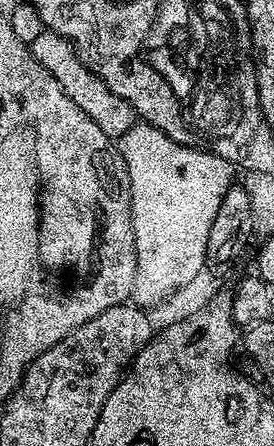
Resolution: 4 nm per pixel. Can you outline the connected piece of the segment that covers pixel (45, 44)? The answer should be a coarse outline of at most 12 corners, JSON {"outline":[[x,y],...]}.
{"outline":[[44,29],[28,47],[59,88],[121,138],[139,120],[73,45]]}

